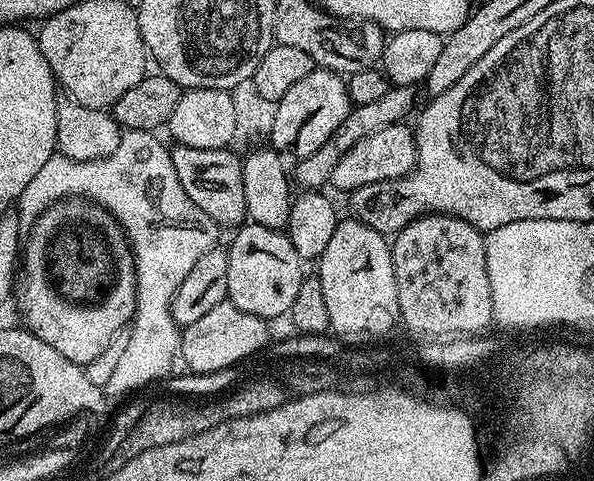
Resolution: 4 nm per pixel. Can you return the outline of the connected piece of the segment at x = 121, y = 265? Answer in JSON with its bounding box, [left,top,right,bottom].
[18,199,136,364]

